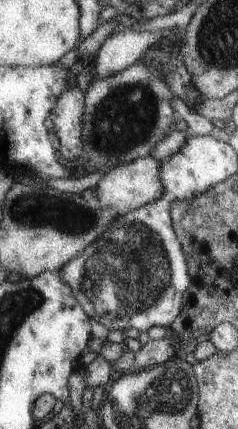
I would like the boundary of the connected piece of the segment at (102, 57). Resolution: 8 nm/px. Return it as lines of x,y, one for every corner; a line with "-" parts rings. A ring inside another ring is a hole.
131,28
112,34
93,56
96,68
94,78
105,79
132,66
159,38
159,32
138,32

